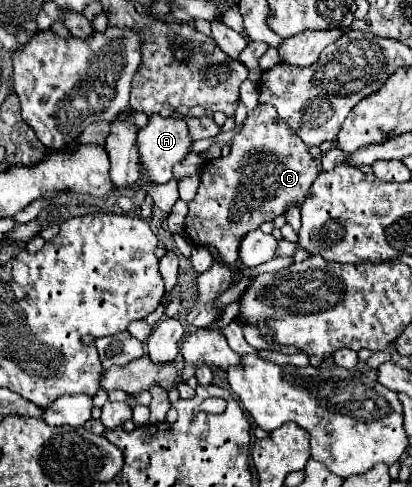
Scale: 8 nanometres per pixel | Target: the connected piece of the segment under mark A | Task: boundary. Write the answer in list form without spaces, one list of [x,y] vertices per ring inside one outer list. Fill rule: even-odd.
[[[154,114],[150,116],[148,126],[138,130],[138,144],[140,144],[140,166],[148,170],[148,178],[152,182],[166,184],[168,180],[172,180],[172,166],[188,156],[194,140],[190,138],[188,124],[184,118],[162,118],[160,114]]]

